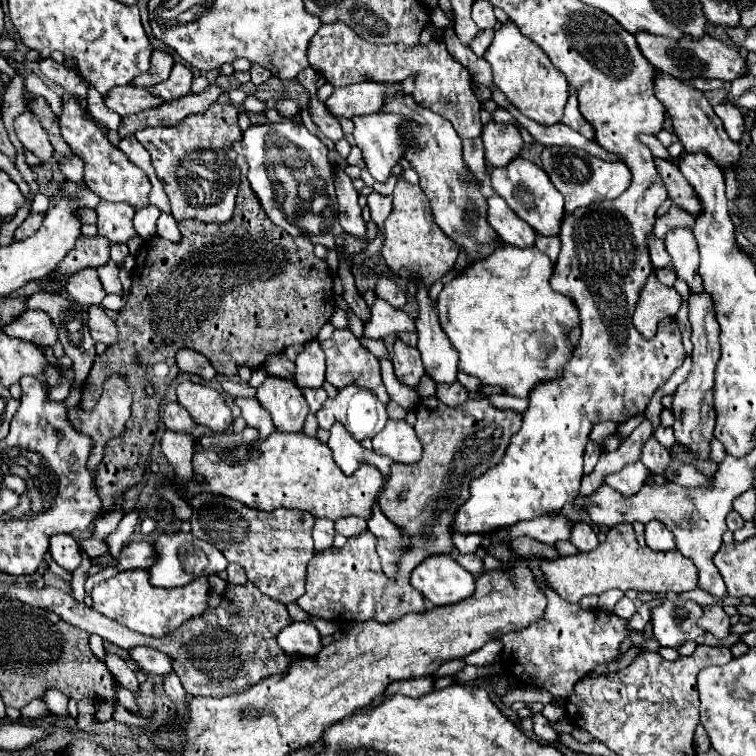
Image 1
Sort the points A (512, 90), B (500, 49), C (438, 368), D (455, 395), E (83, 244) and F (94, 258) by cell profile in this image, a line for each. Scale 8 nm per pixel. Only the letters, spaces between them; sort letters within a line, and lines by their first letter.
A B
C
D
E F

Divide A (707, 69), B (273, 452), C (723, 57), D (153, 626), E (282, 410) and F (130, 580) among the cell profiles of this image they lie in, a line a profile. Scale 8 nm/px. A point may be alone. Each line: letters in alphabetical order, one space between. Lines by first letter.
A C
B
D F
E

